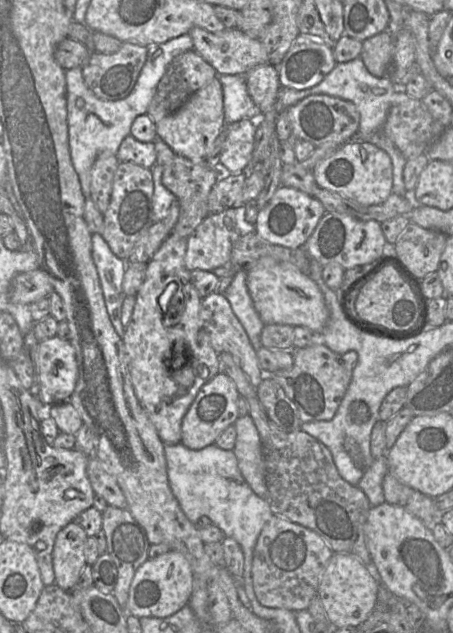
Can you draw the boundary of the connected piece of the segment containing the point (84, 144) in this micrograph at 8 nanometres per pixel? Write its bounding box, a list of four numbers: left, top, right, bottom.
[65,33,194,198]

